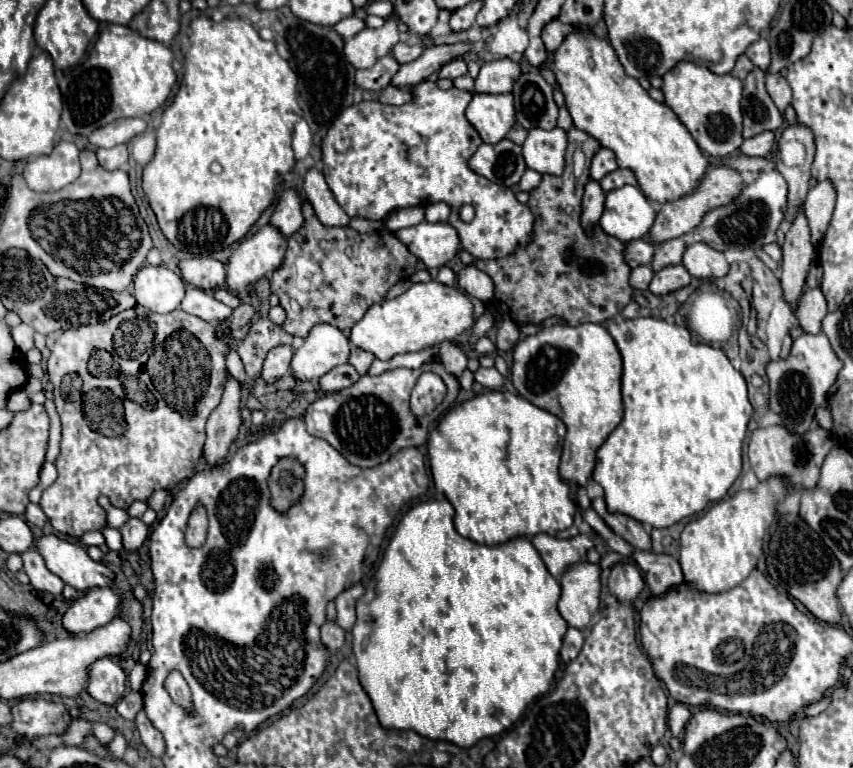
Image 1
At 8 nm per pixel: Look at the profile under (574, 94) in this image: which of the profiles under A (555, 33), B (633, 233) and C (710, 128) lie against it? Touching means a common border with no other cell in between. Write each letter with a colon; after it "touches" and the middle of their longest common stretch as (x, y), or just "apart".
A: touches (563, 39)
B: touches (643, 192)
C: touches (687, 130)

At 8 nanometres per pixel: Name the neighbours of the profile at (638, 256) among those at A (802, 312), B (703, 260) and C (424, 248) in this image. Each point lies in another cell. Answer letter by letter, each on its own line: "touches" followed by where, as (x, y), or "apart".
A: apart
B: apart
C: apart

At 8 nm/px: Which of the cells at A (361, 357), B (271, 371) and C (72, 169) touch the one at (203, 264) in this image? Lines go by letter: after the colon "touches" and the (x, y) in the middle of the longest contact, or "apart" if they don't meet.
A: apart
B: apart
C: apart

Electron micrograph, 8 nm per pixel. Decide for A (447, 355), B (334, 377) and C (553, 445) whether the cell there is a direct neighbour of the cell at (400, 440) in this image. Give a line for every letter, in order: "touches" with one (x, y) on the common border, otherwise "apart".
A: touches (447, 371)
B: touches (343, 388)
C: touches (437, 421)

